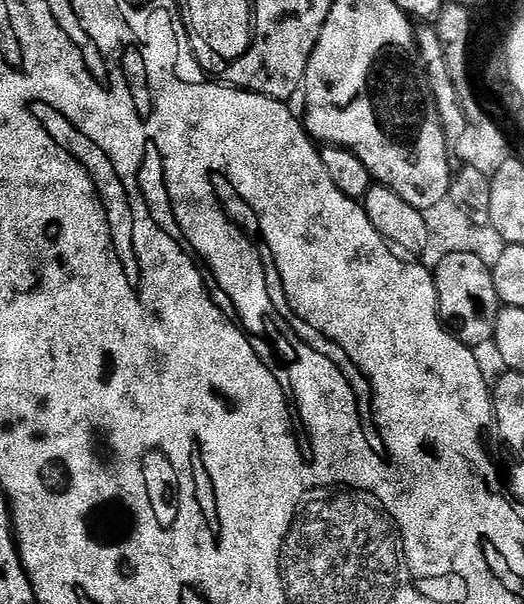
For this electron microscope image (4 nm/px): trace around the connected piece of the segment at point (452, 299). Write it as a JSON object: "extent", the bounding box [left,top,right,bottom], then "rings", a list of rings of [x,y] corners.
{"extent":[434,252,502,348],"rings":[[[453,252],[442,259],[434,269],[438,304],[441,319],[454,331],[461,342],[473,348],[489,345],[498,324],[498,312],[502,305],[498,292],[494,288],[492,268],[477,256],[467,252]]]}

